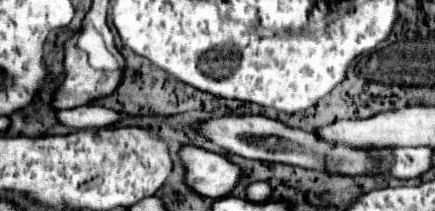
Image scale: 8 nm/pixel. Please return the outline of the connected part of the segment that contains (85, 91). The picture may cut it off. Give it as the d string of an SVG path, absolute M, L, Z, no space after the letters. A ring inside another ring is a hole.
M72 37L66 43L66 59L64 59L66 79L56 91L56 97L52 103L54 109L72 109L72 107L90 103L94 99L106 97L114 93L114 89L122 81L122 73L126 65L122 55L120 55L118 71L98 71L90 67L86 51L76 47L76 39L78 37Z

